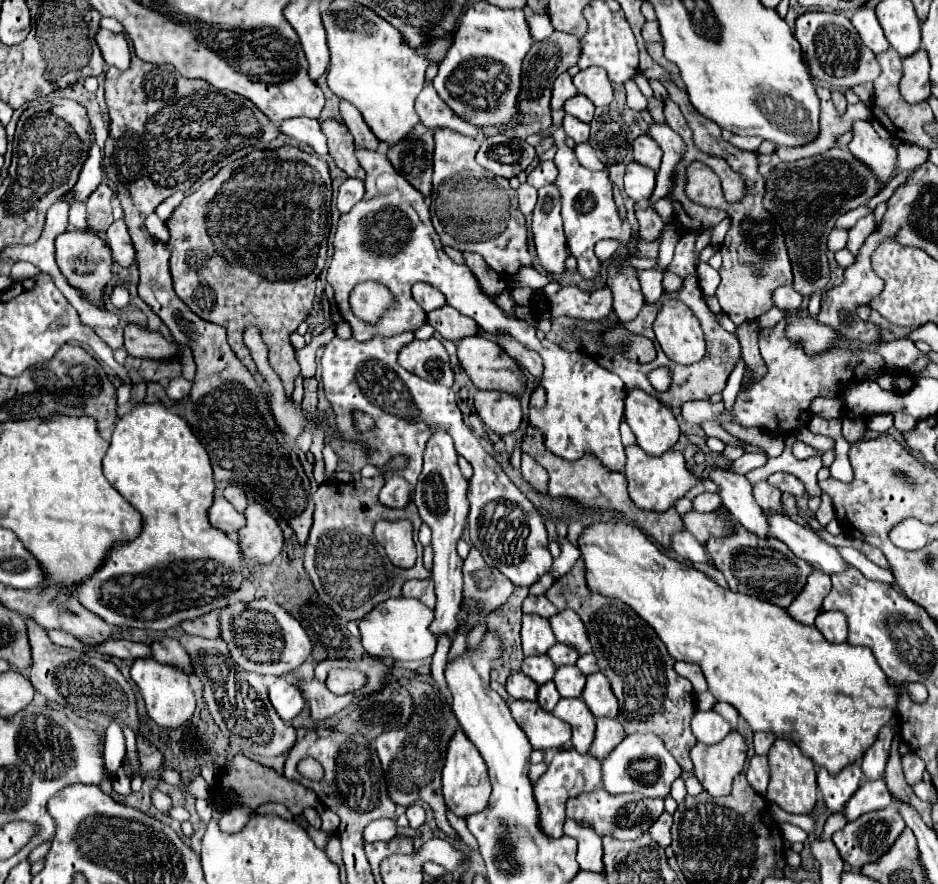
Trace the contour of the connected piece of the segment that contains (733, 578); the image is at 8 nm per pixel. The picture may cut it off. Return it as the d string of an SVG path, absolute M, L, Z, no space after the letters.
M718 508L714 512L724 522L734 524L734 532L730 536L712 538L712 540L708 540L708 544L704 544L714 566L724 574L728 588L732 592L756 596L758 600L776 604L780 608L788 608L790 602L798 596L798 592L804 588L806 578L814 572L812 564L794 556L784 542L780 542L776 538L760 538L754 532L746 530L742 524L738 524L730 518L726 508Z

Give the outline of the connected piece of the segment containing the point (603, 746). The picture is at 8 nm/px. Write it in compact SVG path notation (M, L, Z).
M598 718L596 720L596 738L590 746L590 754L598 760L604 760L622 740L624 740L624 728L618 720L612 718Z

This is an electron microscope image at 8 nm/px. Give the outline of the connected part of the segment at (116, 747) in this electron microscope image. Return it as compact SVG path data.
M111 722L105 731L104 749L108 749L108 772L116 772L120 767L126 754L125 739L123 731L116 722Z

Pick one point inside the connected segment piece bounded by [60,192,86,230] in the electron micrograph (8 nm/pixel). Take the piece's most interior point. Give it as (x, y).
(76, 216)

